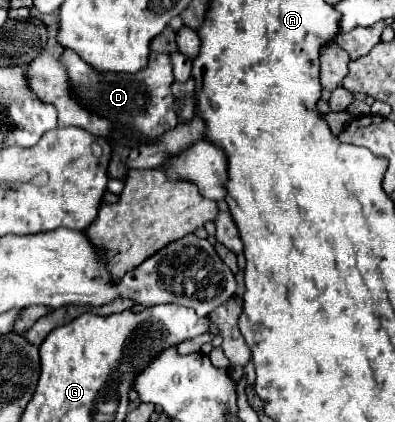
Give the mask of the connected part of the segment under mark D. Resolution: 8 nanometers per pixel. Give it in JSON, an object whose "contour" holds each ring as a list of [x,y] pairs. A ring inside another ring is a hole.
{"contour":[[[64,52],[60,60],[66,64],[74,98],[86,106],[86,110],[106,116],[110,120],[122,120],[140,134],[148,138],[158,138],[170,128],[178,126],[178,114],[174,96],[170,92],[170,86],[174,82],[172,76],[172,60],[168,54],[150,54],[150,62],[146,68],[142,68],[136,74],[110,74],[110,72],[94,72],[76,52]]]}

